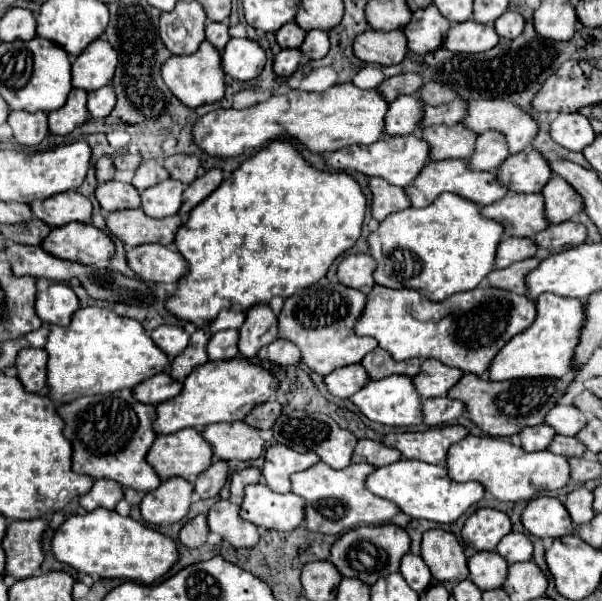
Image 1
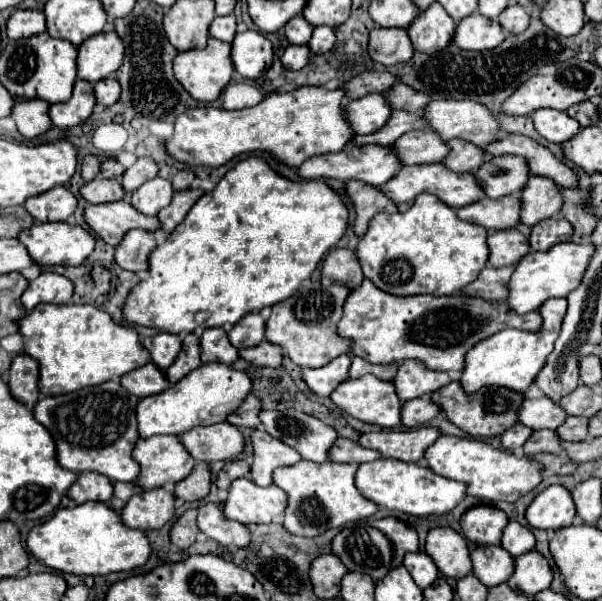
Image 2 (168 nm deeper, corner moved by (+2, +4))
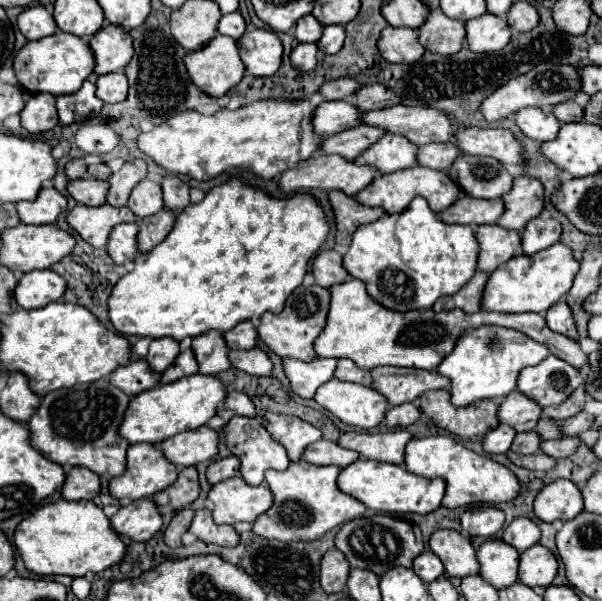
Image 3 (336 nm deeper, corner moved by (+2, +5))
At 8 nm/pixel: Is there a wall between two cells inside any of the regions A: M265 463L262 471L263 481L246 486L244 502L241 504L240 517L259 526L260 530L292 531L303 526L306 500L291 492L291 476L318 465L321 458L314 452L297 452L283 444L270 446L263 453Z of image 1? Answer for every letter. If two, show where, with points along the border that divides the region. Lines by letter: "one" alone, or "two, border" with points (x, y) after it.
A: two, border (263, 480), (273, 491), (290, 491)

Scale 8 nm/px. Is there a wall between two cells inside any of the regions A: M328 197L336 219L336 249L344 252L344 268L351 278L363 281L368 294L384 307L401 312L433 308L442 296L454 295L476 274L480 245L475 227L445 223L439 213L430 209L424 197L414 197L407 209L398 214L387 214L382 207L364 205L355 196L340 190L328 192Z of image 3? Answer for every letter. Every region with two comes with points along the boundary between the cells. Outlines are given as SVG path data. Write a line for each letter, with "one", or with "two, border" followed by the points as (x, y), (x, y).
A: two, border (387, 214), (371, 222), (361, 224), (355, 230), (349, 245), (343, 251)

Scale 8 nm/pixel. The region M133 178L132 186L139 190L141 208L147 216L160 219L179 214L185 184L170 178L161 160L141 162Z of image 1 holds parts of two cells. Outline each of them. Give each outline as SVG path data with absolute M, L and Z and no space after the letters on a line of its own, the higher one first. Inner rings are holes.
M150 159L141 162L140 166L138 166L132 180L132 186L142 192L142 190L163 182L169 177L170 173L164 168L161 160Z
M168 178L140 193L141 208L150 218L167 218L179 214L185 184Z

